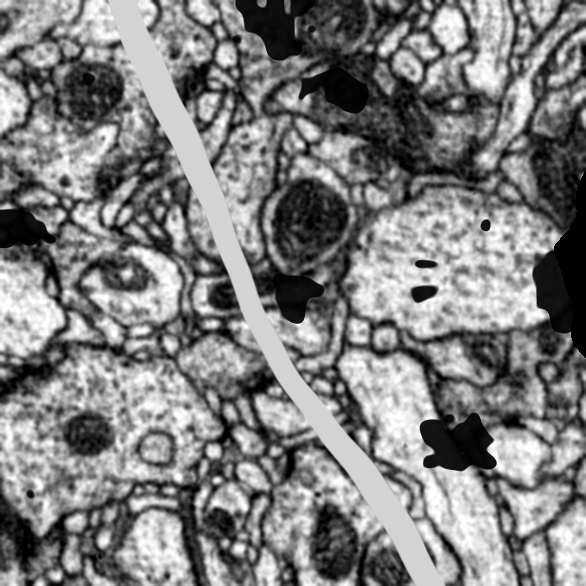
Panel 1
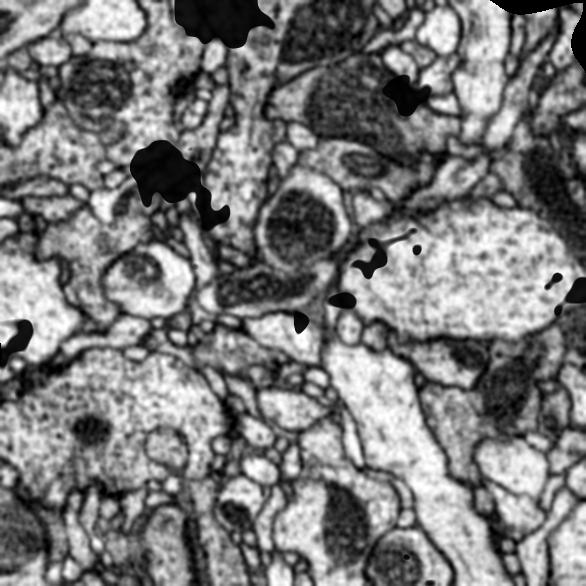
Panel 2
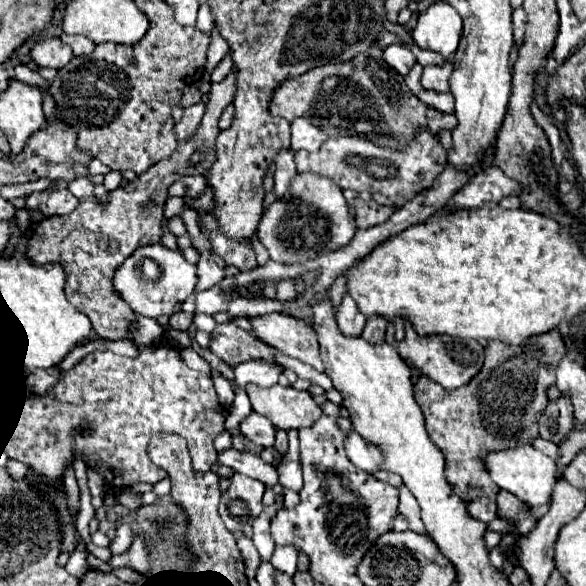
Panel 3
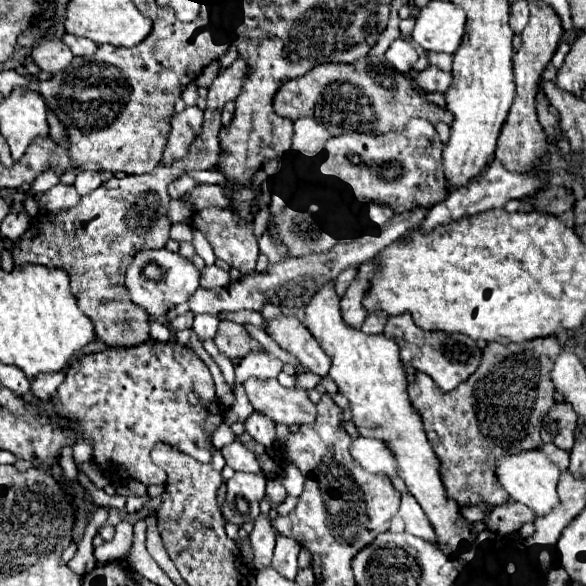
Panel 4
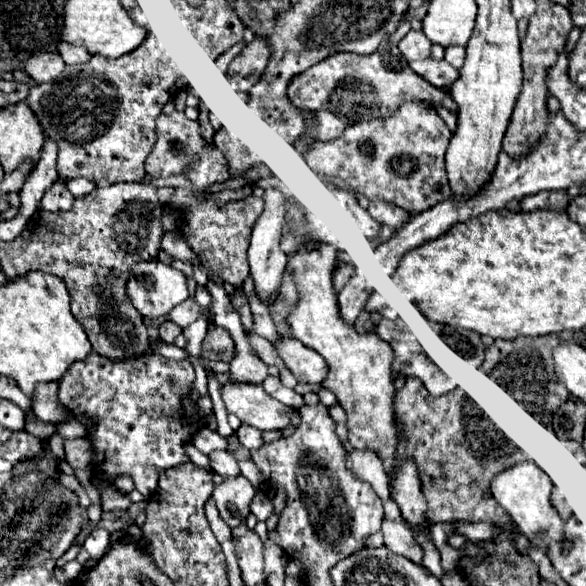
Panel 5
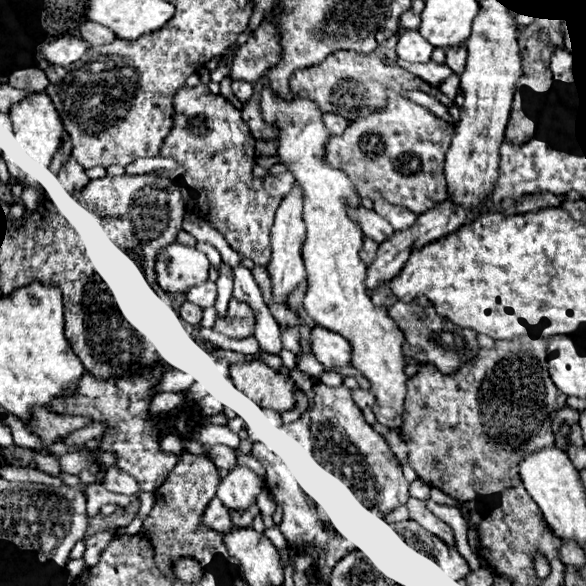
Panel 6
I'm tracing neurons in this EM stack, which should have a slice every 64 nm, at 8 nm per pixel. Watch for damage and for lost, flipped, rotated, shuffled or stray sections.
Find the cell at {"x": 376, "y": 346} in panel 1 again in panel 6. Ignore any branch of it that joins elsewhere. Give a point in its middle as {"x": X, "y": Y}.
{"x": 383, "y": 298}

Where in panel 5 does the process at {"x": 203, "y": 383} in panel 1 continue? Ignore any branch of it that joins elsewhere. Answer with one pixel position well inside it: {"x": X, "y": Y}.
{"x": 218, "y": 345}

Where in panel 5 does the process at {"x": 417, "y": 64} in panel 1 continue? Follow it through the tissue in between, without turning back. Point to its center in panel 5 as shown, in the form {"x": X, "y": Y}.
{"x": 416, "y": 45}

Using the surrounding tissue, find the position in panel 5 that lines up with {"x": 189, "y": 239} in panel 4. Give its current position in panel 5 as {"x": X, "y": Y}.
{"x": 179, "y": 247}

